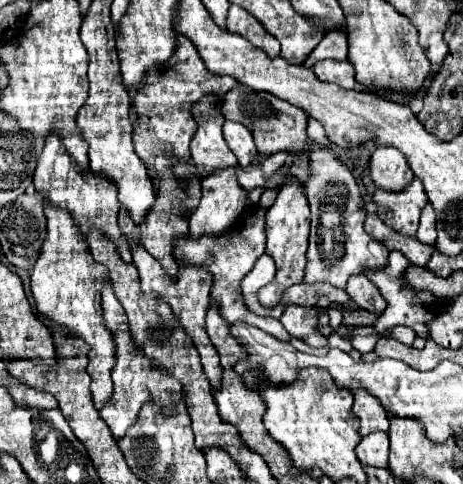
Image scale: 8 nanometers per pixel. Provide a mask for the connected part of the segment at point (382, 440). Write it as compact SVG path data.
M377 431L363 437L357 445L357 457L363 465L388 468L389 436L388 432Z

